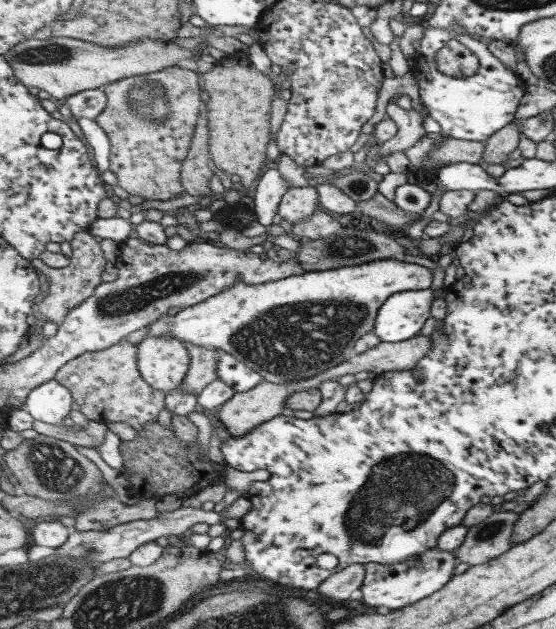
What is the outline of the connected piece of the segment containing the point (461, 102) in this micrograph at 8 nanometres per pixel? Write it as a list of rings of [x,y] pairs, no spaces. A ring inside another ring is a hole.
[[[426,27],[422,31],[418,45],[420,46],[418,53],[413,57],[414,66],[409,71],[418,84],[419,99],[428,117],[438,123],[444,137],[484,142],[489,135],[513,121],[526,86],[515,73],[506,70],[502,63],[489,53],[484,44],[471,39],[470,35],[460,34],[454,30]],[[449,40],[458,41],[477,57],[478,69],[474,75],[456,79],[438,73],[434,55]]]

